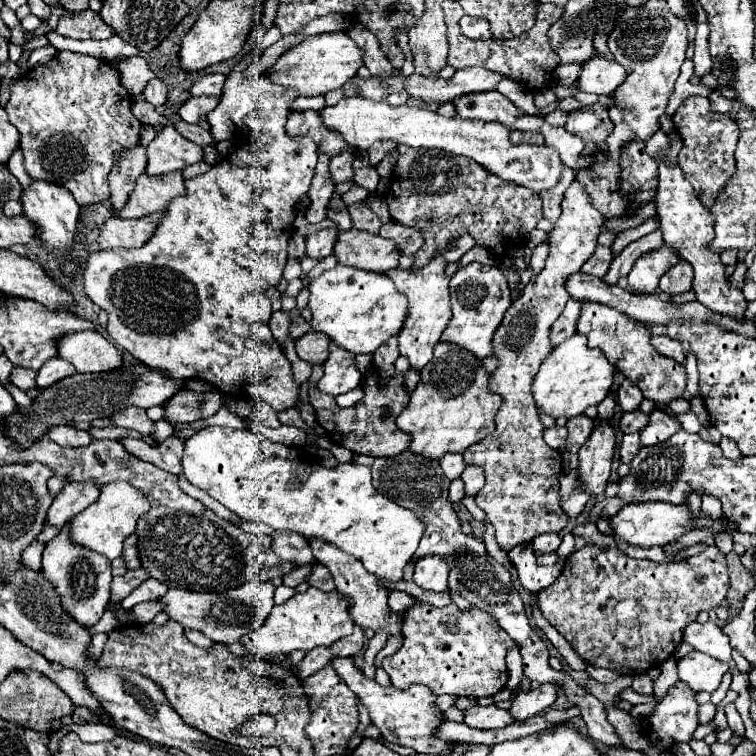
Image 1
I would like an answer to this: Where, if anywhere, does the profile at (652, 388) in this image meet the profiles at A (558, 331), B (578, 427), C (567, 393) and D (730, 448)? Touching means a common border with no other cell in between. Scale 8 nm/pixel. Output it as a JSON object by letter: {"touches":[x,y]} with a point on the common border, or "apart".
{"A":{"touches":[578,318]},"B":"apart","C":{"touches":[597,348]},"D":"apart"}

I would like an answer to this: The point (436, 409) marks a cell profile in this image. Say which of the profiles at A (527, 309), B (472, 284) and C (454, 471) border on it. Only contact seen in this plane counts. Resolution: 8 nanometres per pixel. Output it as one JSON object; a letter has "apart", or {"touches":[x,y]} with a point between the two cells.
{"A":{"touches":[494,415]},"B":{"touches":[461,348]},"C":{"touches":[450,452]}}

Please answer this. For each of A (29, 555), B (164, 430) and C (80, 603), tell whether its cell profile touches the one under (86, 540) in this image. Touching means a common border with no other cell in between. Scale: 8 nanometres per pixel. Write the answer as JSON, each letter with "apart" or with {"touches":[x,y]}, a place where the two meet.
{"A":"apart","B":"apart","C":{"touches":[86,547]}}

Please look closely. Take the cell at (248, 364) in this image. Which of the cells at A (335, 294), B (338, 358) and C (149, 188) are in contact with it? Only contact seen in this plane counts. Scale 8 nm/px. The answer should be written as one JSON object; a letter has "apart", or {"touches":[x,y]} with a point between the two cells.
{"A":"apart","B":"apart","C":{"touches":[176,196]}}

